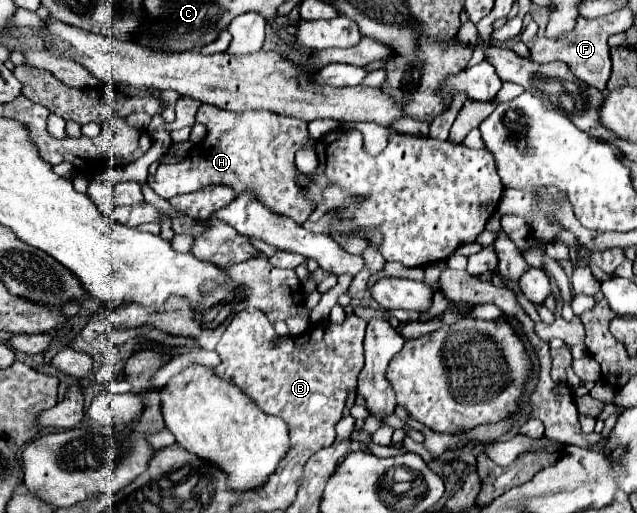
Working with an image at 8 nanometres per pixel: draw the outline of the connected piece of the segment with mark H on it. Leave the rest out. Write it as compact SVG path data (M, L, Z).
M202 104L196 112L196 120L206 124L208 136L196 146L194 154L188 154L190 160L186 160L186 164L158 166L156 174L148 176L148 186L152 178L152 190L160 198L170 200L178 194L188 194L210 184L228 184L236 190L236 194L246 186L254 188L254 192L258 192L258 200L262 200L268 208L296 220L306 220L314 212L314 202L296 182L300 172L294 164L294 156L304 148L304 144L316 144L316 140L308 136L304 120L272 112L238 114L220 110L212 104Z

